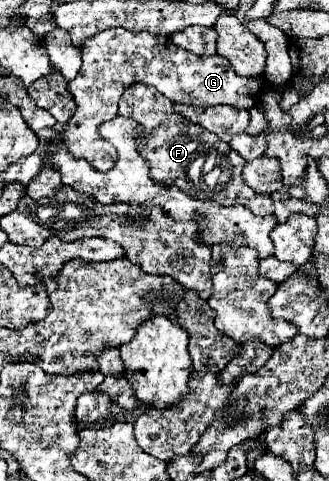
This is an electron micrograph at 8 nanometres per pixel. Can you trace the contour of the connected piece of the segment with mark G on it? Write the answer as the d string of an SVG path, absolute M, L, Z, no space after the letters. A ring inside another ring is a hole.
M129 29L101 31L83 43L83 65L79 75L69 83L69 91L75 97L77 111L65 123L57 125L63 133L63 143L73 157L87 159L95 169L107 171L113 165L115 149L101 137L99 125L117 115L117 101L121 93L133 83L153 83L169 101L195 107L231 105L251 109L257 105L267 81L263 77L241 77L233 71L229 61L221 55L197 57L177 45L169 37L155 37L151 33L133 33Z

